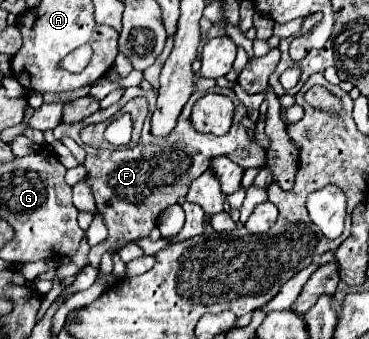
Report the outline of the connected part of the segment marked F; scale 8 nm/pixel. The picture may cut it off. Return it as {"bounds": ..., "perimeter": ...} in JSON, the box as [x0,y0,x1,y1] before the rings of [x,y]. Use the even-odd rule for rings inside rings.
{"bounds":[54,87,266,268],"perimeter":[[[130,87],[124,92],[124,96],[120,101],[112,106],[98,110],[91,116],[85,118],[76,124],[58,124],[54,128],[54,138],[60,140],[62,136],[70,136],[86,150],[86,160],[84,166],[90,174],[90,186],[92,192],[96,196],[96,206],[98,212],[102,214],[102,220],[108,228],[108,240],[90,248],[90,264],[94,268],[100,266],[100,256],[104,252],[108,252],[112,246],[116,244],[126,244],[130,240],[138,240],[150,234],[150,230],[156,226],[156,218],[160,216],[162,210],[166,210],[168,206],[176,204],[178,198],[188,194],[190,184],[202,176],[208,170],[208,160],[212,160],[212,156],[228,156],[230,160],[234,160],[236,164],[240,164],[244,170],[246,168],[262,168],[266,166],[266,152],[260,144],[256,144],[254,140],[248,138],[244,126],[240,124],[248,112],[246,106],[236,98],[236,94],[232,90],[226,88],[214,88],[214,92],[229,96],[235,106],[235,114],[233,123],[228,134],[224,136],[208,136],[208,134],[200,134],[192,128],[190,124],[190,110],[192,104],[204,96],[206,92],[198,90],[190,96],[188,104],[184,106],[184,112],[180,114],[180,120],[176,124],[176,128],[172,130],[172,136],[158,138],[151,134],[151,114],[155,109],[156,103],[149,103],[150,114],[148,115],[141,132],[140,144],[134,148],[124,148],[124,150],[98,150],[92,146],[86,146],[80,138],[80,131],[86,125],[105,122],[114,118],[120,109],[131,99],[144,96],[149,97],[149,91],[144,91],[140,87]]]}

